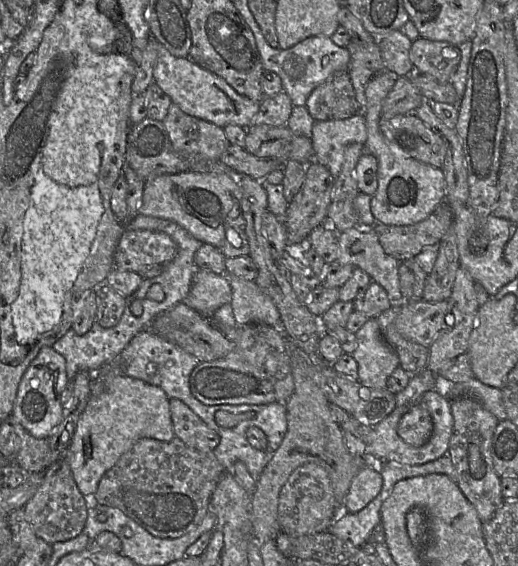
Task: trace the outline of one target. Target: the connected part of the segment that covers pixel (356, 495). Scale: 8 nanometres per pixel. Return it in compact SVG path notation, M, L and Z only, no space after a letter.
M377 464L365 465L354 477L346 495L344 505L349 513L364 509L380 492L382 478Z

